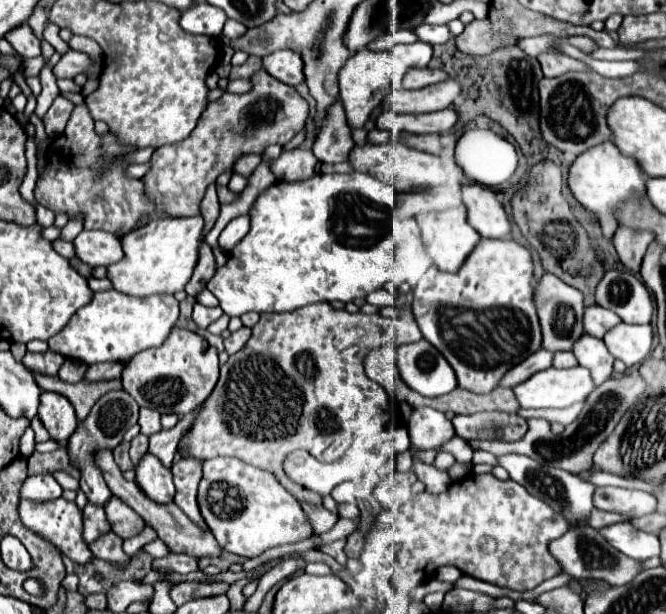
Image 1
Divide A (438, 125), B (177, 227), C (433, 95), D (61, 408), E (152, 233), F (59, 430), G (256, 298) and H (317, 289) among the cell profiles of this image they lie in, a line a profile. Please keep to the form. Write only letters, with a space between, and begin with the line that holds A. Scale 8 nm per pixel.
A
B E
C
D F
G H

